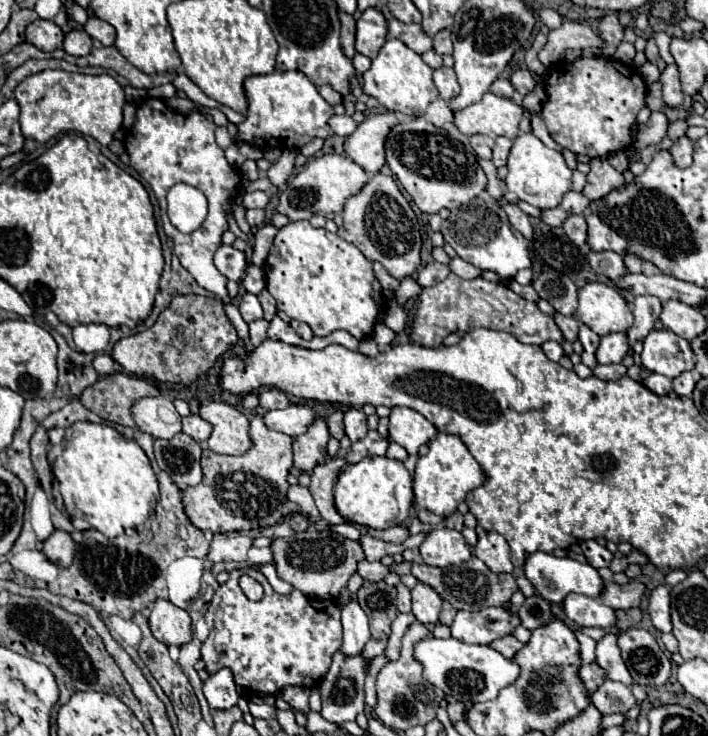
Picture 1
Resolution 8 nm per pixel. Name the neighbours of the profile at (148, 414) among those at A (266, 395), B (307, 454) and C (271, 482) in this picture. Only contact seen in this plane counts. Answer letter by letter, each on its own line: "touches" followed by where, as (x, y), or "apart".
A: apart
B: apart
C: apart

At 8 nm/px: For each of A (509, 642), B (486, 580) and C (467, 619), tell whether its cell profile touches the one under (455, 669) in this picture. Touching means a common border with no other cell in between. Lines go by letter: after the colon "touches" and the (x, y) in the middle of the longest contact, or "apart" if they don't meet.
A: touches (499, 652)
B: apart
C: touches (469, 643)

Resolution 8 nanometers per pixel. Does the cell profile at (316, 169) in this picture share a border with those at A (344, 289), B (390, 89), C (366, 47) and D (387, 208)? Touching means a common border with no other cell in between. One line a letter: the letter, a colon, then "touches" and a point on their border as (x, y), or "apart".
A: touches (299, 219)
B: apart
C: apart
D: touches (353, 194)

